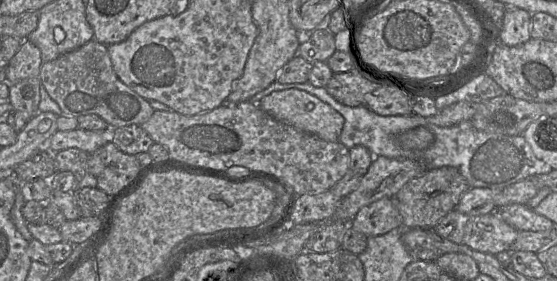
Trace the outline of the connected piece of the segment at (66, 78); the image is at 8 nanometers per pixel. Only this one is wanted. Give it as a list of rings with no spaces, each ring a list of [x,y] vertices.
[[[91,40],[51,61],[43,62],[39,79],[47,94],[58,104],[65,116],[78,118],[97,115],[113,129],[129,125],[141,126],[155,112],[148,100],[119,79],[113,69],[108,46],[96,40]]]

